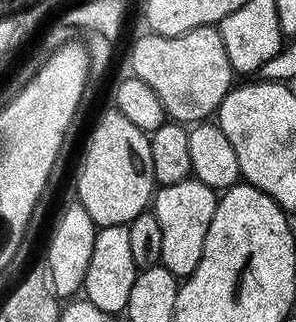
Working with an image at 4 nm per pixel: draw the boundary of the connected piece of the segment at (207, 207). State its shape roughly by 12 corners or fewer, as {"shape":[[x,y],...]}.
{"shape":[[193,177],[155,191],[160,265],[187,278],[202,260],[217,191]]}

